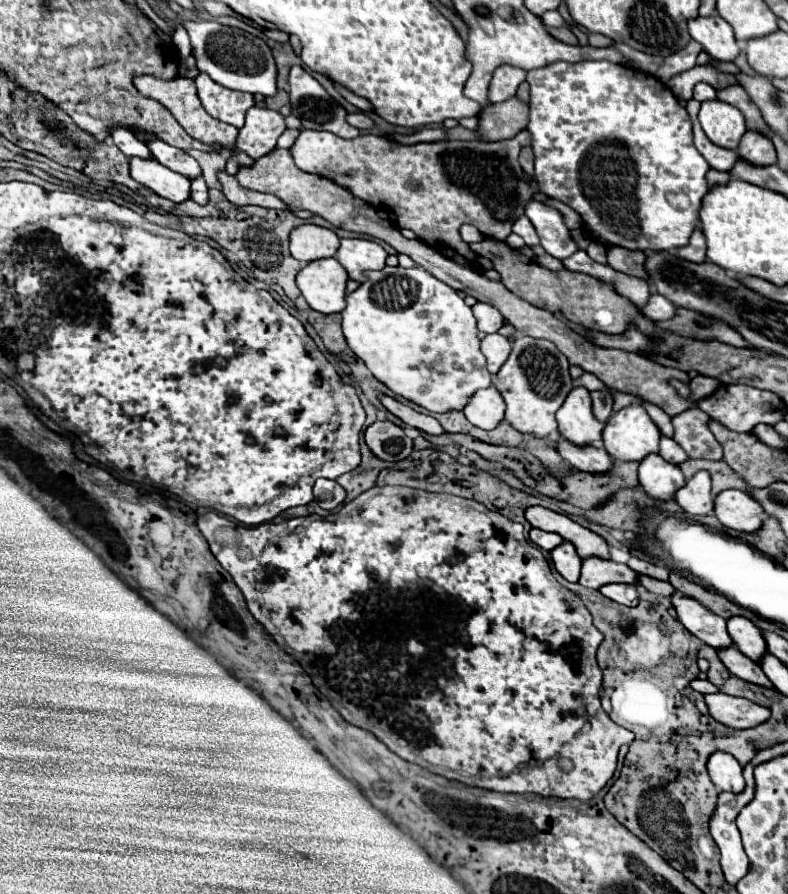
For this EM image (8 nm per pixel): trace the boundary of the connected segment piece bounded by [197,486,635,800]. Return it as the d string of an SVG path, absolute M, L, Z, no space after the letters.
M381 486L363 492L359 498L343 504L341 510L327 518L311 514L305 518L291 518L281 524L263 522L255 528L247 528L219 512L207 512L199 516L197 526L209 542L215 558L243 592L255 620L263 624L263 618L269 618L285 646L293 650L297 662L333 708L339 710L349 724L373 732L405 760L409 754L419 756L427 764L439 766L441 774L449 780L459 780L467 786L479 786L495 792L535 792L541 796L591 800L611 780L617 768L619 748L623 744L631 744L635 738L631 730L621 728L601 710L597 694L601 686L601 670L595 660L595 650L601 644L603 634L593 626L589 610L577 594L555 580L541 550L521 534L521 524L509 522L499 512L485 508L477 500L453 494L433 494L405 486L399 486L395 492L393 486Z

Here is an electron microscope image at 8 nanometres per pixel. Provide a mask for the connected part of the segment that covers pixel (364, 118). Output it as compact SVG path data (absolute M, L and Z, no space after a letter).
M365 112L349 114L349 122L351 122L355 128L375 128L375 122L373 122Z

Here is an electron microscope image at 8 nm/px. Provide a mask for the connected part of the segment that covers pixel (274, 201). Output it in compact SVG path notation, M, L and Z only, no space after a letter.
M221 172L219 180L223 184L223 192L225 196L235 204L235 206L243 206L243 204L255 204L255 206L263 206L263 208L287 208L279 198L271 196L271 194L261 194L261 192L253 192L243 188L235 176Z

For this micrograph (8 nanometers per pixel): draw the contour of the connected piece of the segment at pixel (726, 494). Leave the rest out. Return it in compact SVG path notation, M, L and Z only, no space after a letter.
M723 490L715 496L715 516L725 528L755 532L761 528L763 508L741 490Z

